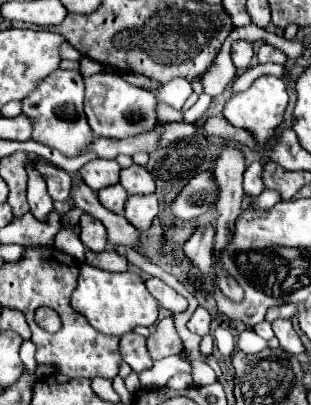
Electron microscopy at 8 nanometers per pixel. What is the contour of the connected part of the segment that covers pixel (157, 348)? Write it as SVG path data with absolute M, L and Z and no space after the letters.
M165 317L157 323L157 327L153 329L153 333L147 339L147 349L153 361L183 351L183 343L175 329L173 317Z

